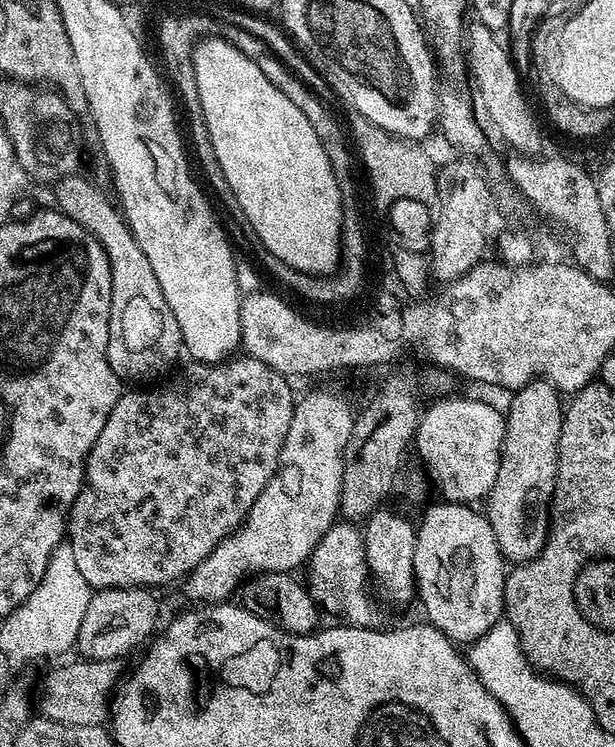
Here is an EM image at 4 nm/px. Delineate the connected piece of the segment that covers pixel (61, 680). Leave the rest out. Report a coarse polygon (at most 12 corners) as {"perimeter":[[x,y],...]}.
{"perimeter":[[120,660],[56,668],[39,715],[66,726],[101,726],[121,679]]}

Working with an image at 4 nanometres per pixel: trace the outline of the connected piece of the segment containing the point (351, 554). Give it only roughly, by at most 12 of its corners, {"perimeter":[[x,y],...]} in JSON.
{"perimeter":[[355,523],[326,530],[307,559],[321,613],[381,627],[364,537]]}

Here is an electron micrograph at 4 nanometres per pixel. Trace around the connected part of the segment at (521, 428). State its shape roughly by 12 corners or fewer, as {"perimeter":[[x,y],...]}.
{"perimeter":[[543,378],[506,407],[486,515],[505,561],[548,537],[566,404]]}

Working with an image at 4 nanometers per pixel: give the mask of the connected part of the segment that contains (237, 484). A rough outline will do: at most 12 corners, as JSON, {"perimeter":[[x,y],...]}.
{"perimeter":[[247,354],[121,391],[66,543],[94,589],[187,577],[280,465]]}

